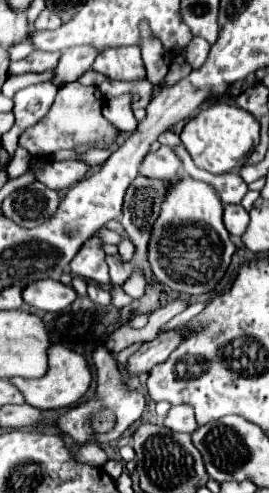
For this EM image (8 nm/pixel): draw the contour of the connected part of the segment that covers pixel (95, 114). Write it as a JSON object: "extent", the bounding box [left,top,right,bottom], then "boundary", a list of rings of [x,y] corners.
{"extent":[18,83,120,159],"boundary":[[[68,83],[68,85],[58,89],[56,103],[48,111],[48,115],[42,121],[38,121],[36,125],[28,127],[20,135],[18,145],[22,149],[26,149],[32,157],[44,159],[44,157],[54,155],[56,151],[72,149],[76,143],[91,142],[98,148],[102,148],[103,144],[107,141],[114,139],[115,142],[120,131],[110,121],[104,119],[102,103],[104,103],[104,97],[102,97],[98,87],[94,87],[94,85],[84,87],[80,83]]]}

